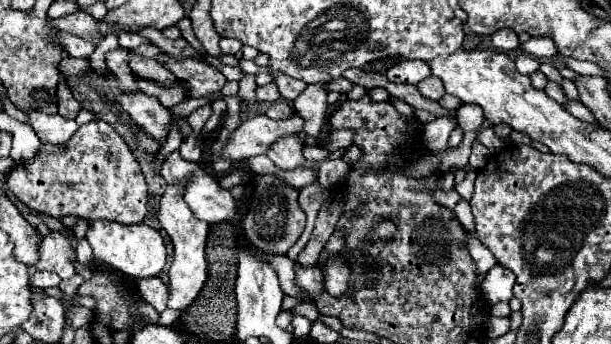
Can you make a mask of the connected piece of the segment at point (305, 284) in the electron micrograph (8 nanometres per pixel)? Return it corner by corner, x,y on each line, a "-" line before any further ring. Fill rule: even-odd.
295,263
295,275
297,275
295,279
297,279
299,287
305,289
309,297
321,295
321,291
323,291
323,273
317,267
303,269
301,265

